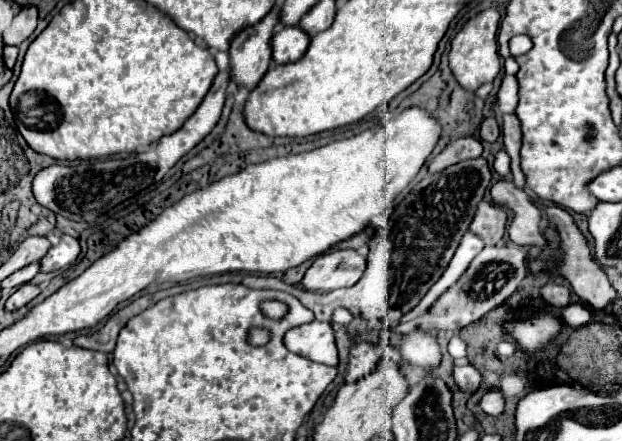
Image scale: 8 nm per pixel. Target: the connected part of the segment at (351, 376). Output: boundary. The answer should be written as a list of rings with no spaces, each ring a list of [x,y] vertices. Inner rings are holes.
[[[368,342],[356,344],[350,350],[350,364],[348,364],[348,372],[346,372],[346,382],[358,382],[360,378],[368,376],[380,362],[380,348]]]

